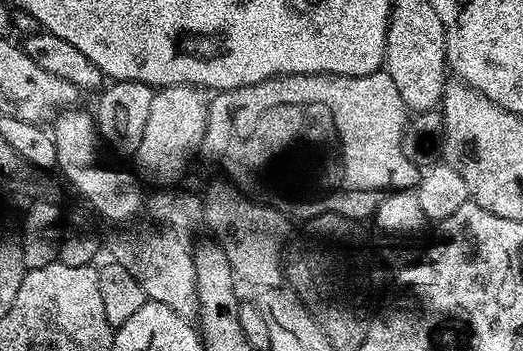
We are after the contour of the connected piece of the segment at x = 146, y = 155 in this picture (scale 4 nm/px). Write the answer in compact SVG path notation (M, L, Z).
M188 85L157 88L148 112L144 137L136 152L137 170L142 170L148 178L155 179L158 185L177 184L174 182L189 169L194 154L199 154L208 125L209 108L210 99L203 88Z

